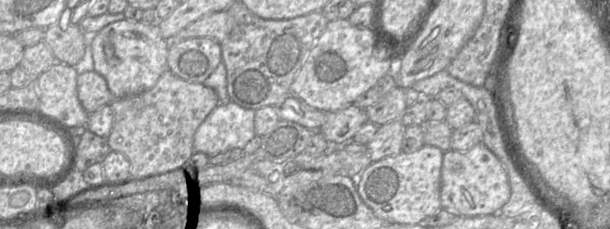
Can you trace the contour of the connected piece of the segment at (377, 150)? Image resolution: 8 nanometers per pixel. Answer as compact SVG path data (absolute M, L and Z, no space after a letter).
M400 119L378 126L374 137L366 144L371 161L376 162L401 153L406 128Z

